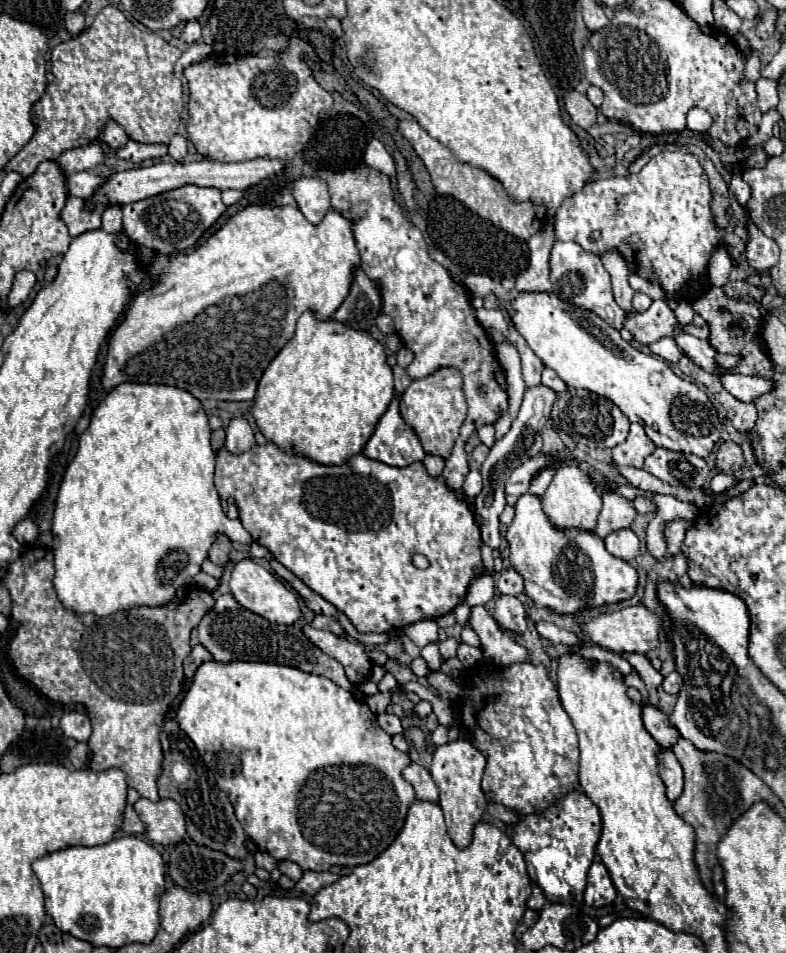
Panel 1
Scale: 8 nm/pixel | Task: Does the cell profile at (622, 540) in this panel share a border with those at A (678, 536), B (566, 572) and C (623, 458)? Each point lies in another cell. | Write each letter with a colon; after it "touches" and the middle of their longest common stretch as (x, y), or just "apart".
A: apart
B: touches (611, 553)
C: apart

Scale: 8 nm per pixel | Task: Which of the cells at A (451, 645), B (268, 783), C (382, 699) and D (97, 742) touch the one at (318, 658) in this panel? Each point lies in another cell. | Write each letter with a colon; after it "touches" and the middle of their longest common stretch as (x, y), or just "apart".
A: apart
B: touches (289, 666)
C: apart
D: touches (205, 613)

